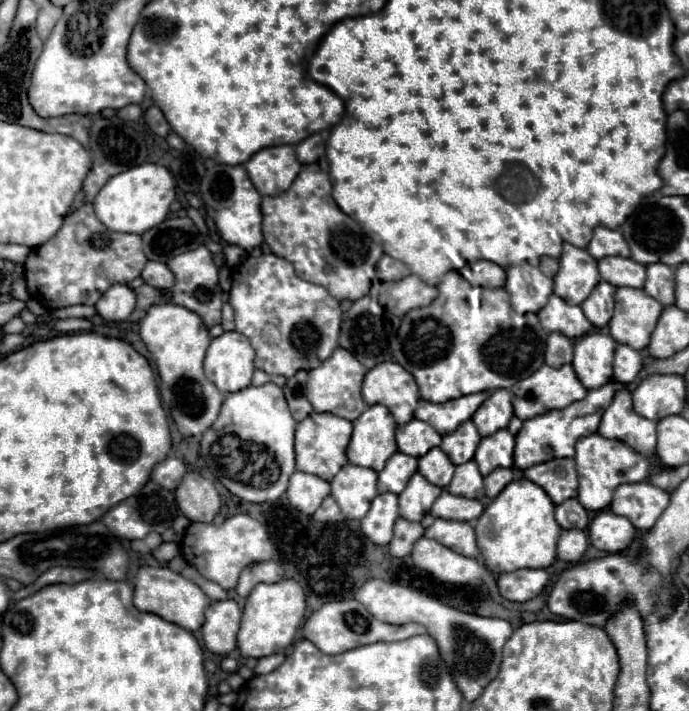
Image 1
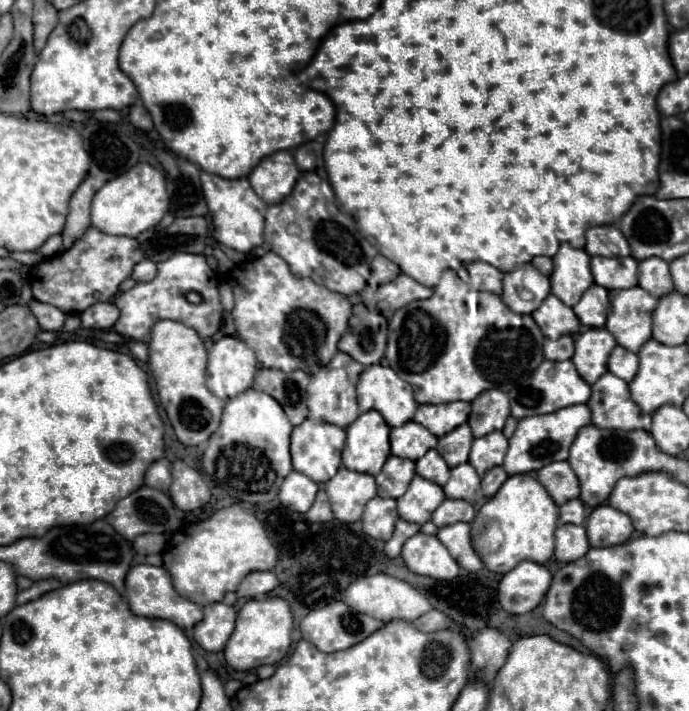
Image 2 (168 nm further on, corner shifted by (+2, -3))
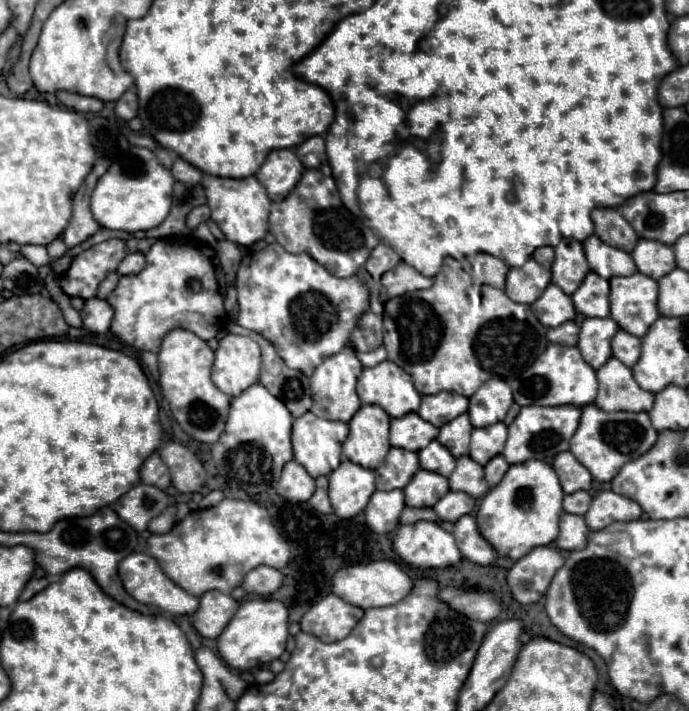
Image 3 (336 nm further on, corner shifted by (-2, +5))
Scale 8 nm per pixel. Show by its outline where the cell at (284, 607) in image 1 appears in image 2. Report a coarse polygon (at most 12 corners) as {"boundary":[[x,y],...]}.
{"boundary":[[283,598],[247,600],[225,644],[233,670],[279,664],[293,614]]}

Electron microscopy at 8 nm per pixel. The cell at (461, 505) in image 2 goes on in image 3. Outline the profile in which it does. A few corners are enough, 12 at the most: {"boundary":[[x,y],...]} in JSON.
{"boundary":[[447,492],[433,510],[441,520],[475,510],[475,500],[465,492]]}

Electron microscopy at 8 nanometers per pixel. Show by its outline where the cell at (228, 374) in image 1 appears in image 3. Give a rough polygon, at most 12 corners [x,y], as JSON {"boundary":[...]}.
{"boundary":[[225,334],[213,382],[237,396],[259,380],[253,338]]}

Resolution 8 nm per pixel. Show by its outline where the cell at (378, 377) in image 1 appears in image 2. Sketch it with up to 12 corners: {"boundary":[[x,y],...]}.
{"boundary":[[389,366],[357,382],[361,412],[403,426],[417,410],[413,388]]}

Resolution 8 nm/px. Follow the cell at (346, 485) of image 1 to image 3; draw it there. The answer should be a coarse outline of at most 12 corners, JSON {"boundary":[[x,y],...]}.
{"boundary":[[343,460],[329,474],[339,518],[359,514],[375,492],[375,472]]}

